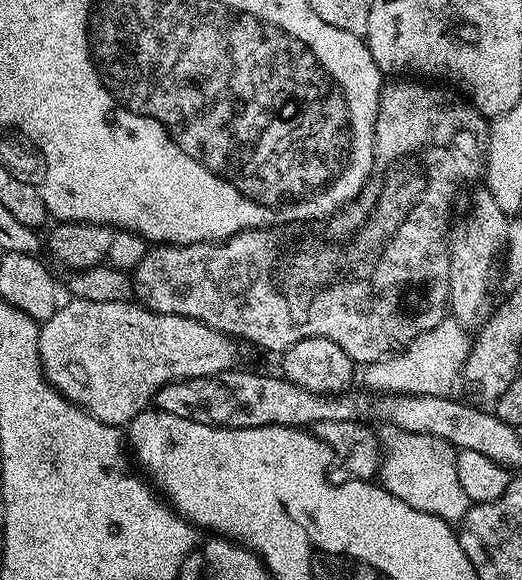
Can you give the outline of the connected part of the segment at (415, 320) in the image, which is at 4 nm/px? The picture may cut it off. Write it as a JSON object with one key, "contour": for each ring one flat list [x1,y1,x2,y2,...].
{"contour":[[394,79,391,83,383,84,378,118,374,132,374,170,370,172,366,186,358,192,350,204,339,209,319,229,310,223,295,223,293,225,271,225,264,229,246,229,242,233,232,235,226,241,201,241,191,245,172,245,158,243,147,248,144,259,132,270,132,280,136,293,144,302,147,309,156,313,180,315,203,321,208,327,226,334,228,337,242,337,267,349,270,353,281,355,291,349,300,339,332,339,359,366,365,367,388,357,395,351,404,349,410,341,426,331,436,327,448,317,448,302,450,299,450,246,448,244,448,226,450,208,454,205,454,196,465,181,474,181,484,173,484,150,488,140,488,121,483,117,465,96,451,91,438,83,427,83,422,79]]}

